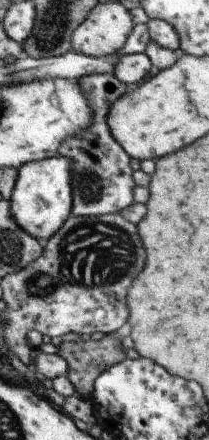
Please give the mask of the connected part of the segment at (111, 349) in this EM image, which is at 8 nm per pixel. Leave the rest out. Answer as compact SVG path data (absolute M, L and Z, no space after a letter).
M119 333L107 334L100 341L64 342L58 354L69 363L68 379L75 385L77 395L92 399L97 379L109 367L127 359Z

